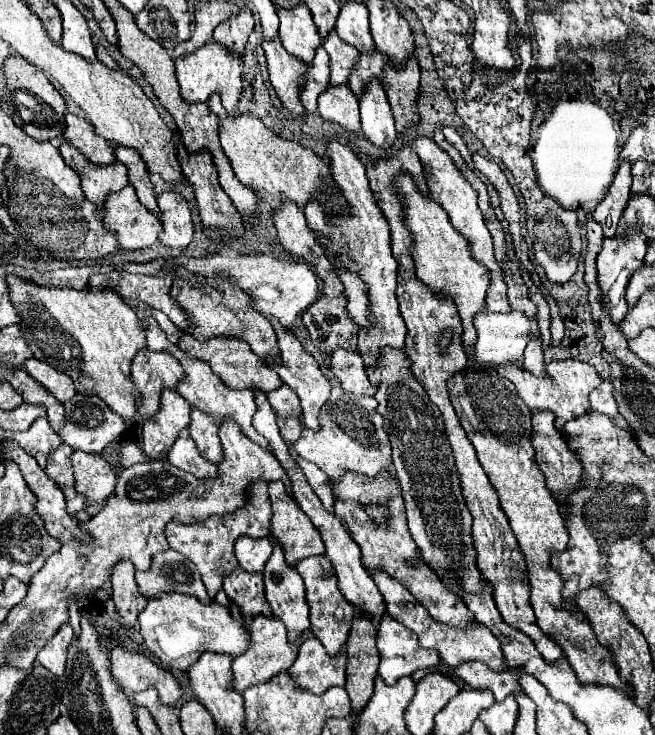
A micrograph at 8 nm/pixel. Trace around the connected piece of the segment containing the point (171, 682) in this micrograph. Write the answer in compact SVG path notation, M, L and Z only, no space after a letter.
M115 647L109 653L109 661L111 661L111 675L123 689L137 693L155 687L165 705L175 705L177 701L181 701L183 689L177 677L171 671L147 659L145 655L129 653L123 647Z

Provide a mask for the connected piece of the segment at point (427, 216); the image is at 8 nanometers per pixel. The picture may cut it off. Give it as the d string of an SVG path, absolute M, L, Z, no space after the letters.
M409 175L397 177L395 189L397 189L399 197L403 199L405 225L409 227L409 231L413 235L411 255L417 265L415 273L429 289L433 289L441 297L449 297L455 301L461 321L463 321L463 345L465 345L465 351L471 353L473 345L475 345L473 317L485 309L485 293L489 287L489 273L481 263L473 261L473 257L469 253L469 243L465 241L465 237L461 237L461 233L457 233L453 229L445 209L441 209L441 205L437 205L437 201L423 197L417 191L417 187Z

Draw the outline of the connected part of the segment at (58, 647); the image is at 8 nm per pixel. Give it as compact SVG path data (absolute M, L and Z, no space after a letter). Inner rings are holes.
M63 625L55 637L39 651L37 663L41 663L45 669L49 669L53 675L63 675L65 671L65 661L67 661L67 649L73 643L75 635L71 625Z

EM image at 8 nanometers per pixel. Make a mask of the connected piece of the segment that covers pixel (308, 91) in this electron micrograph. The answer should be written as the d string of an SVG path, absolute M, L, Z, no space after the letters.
M323 47L317 49L315 61L309 67L309 81L305 81L305 89L301 89L301 101L305 113L317 111L317 97L329 87L329 55Z

